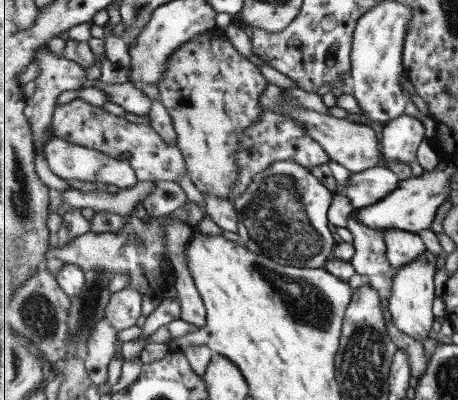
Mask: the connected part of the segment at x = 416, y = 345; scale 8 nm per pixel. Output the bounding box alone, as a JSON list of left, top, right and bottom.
[382,298,430,382]

